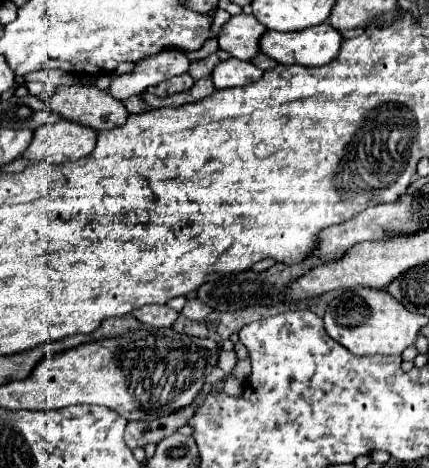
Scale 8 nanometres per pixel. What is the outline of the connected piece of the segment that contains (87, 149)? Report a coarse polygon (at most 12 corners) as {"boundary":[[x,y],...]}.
{"boundary":[[60,119],[36,129],[22,157],[54,165],[92,153],[96,131]]}

